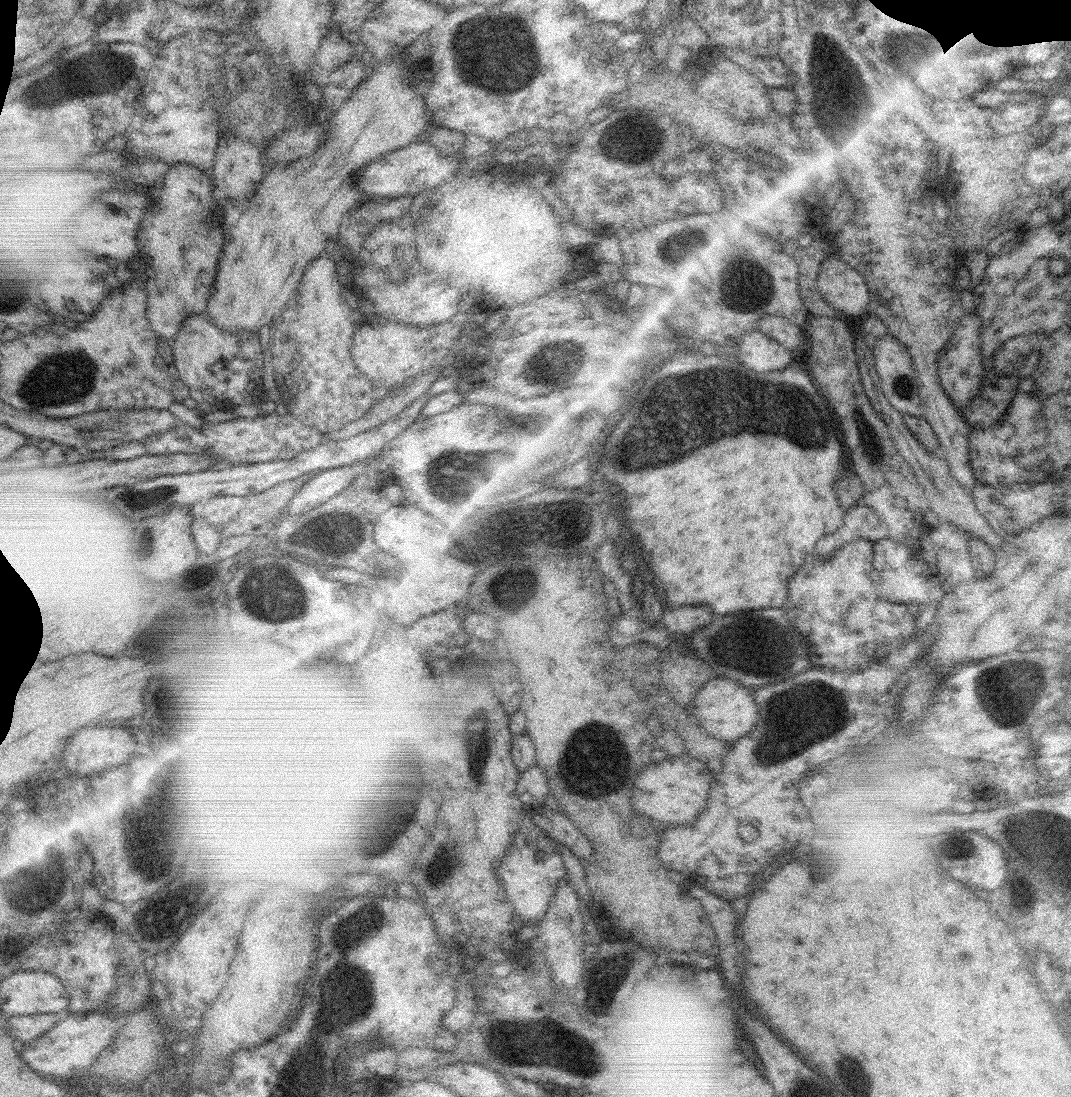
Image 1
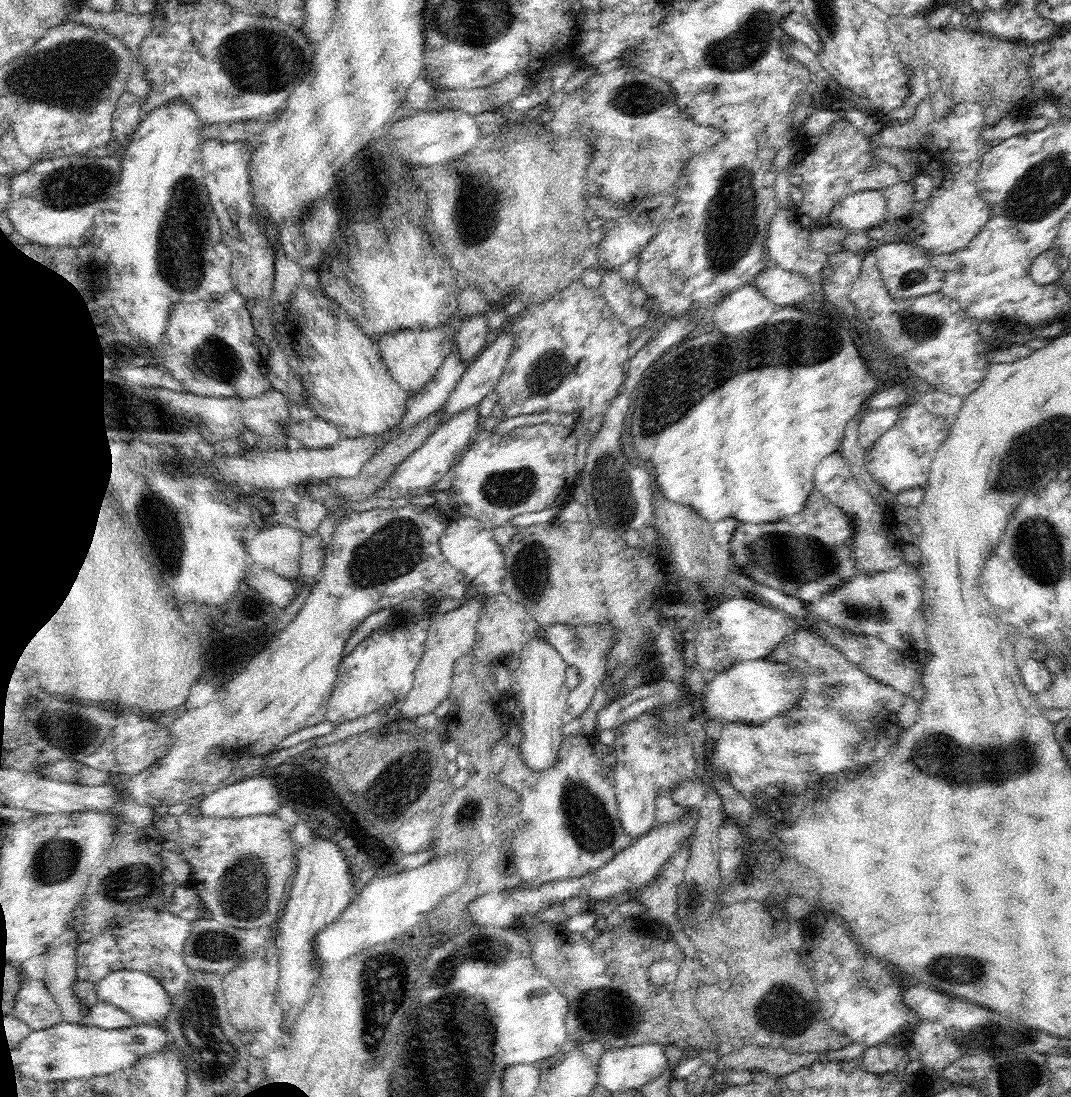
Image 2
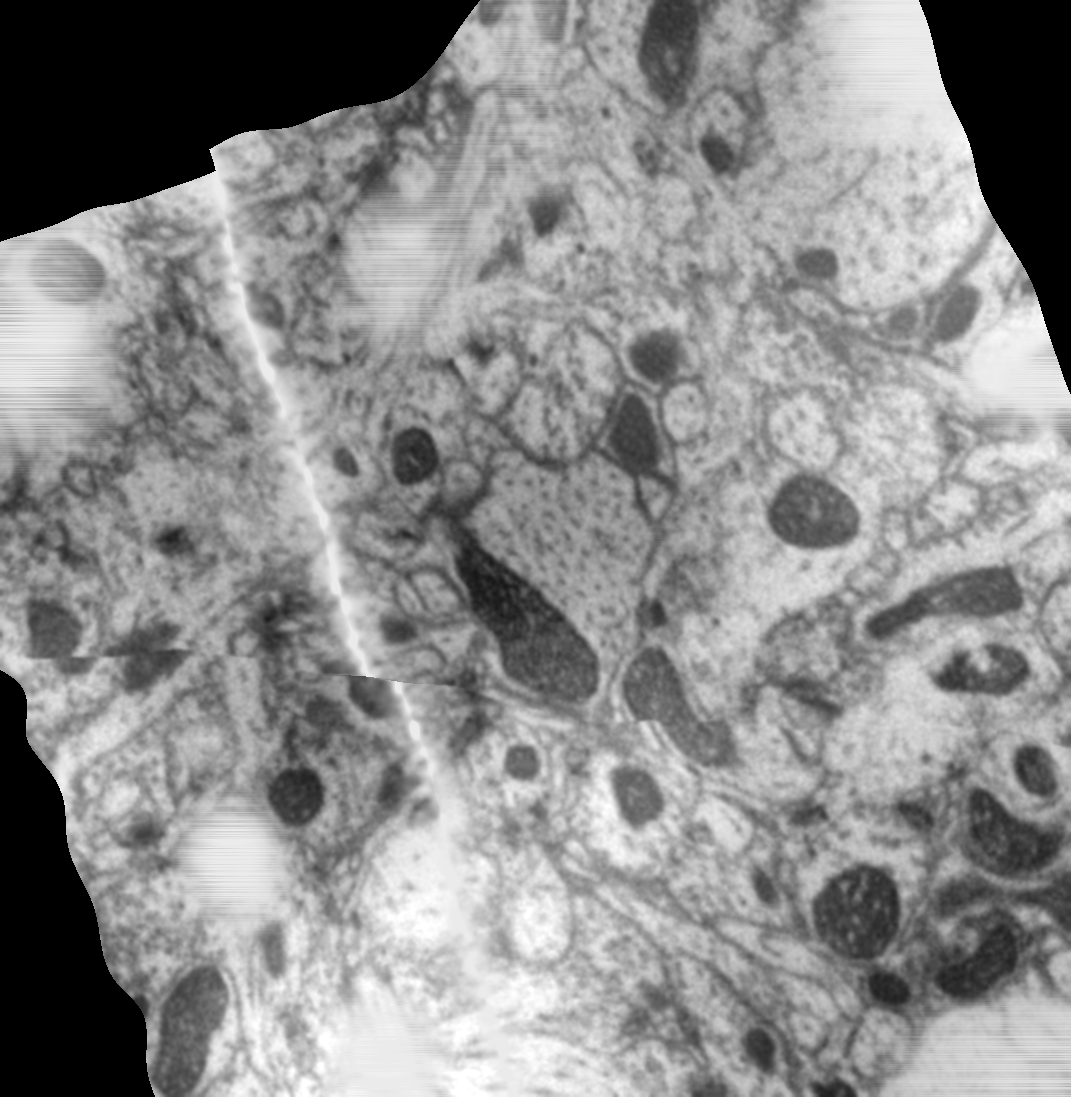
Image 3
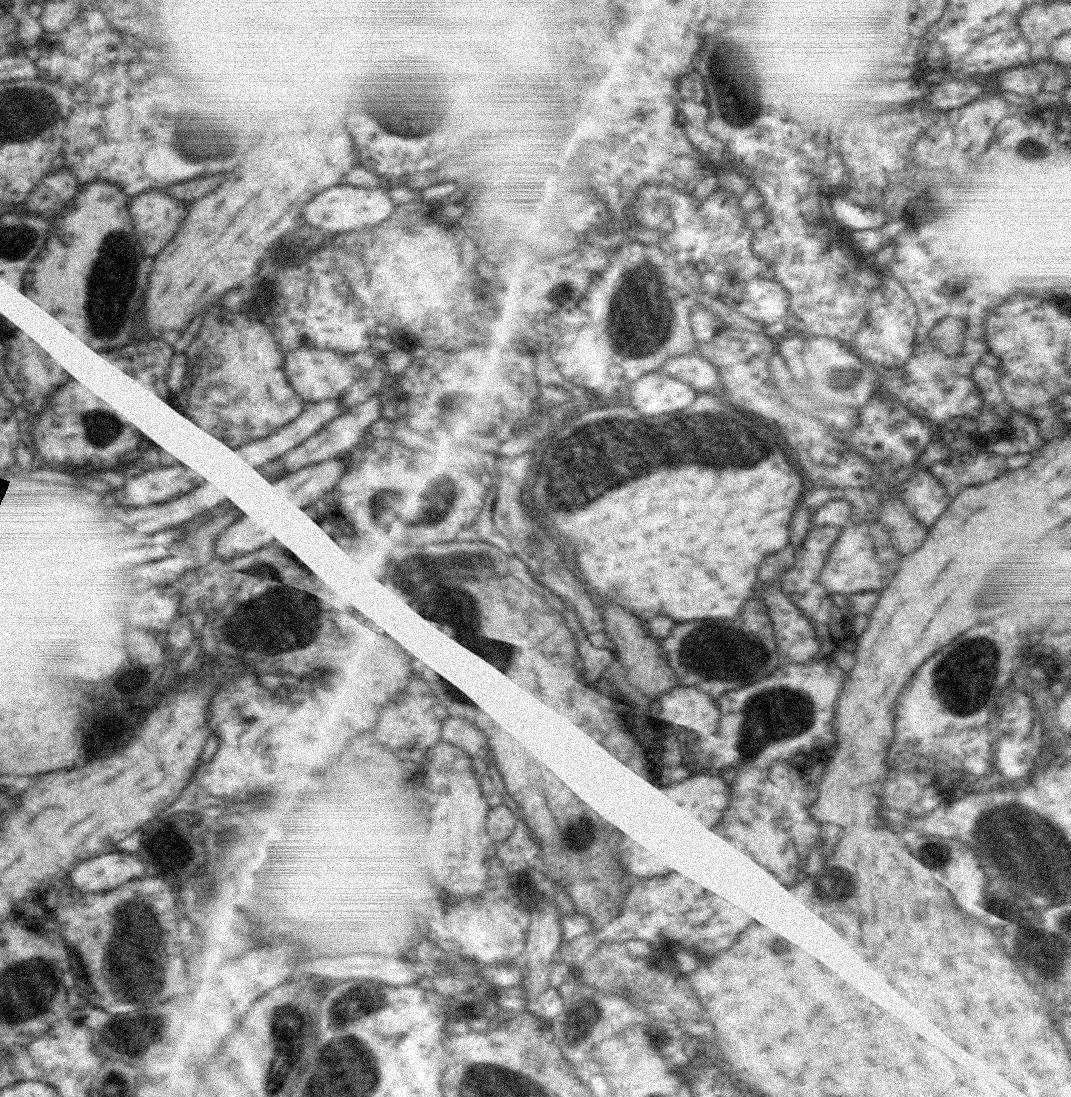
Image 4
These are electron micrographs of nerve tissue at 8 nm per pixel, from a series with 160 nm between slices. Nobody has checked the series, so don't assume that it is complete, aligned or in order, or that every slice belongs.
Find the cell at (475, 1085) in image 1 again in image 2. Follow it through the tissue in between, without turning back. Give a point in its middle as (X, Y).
(628, 1068)

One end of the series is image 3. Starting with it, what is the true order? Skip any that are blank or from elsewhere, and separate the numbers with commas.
3, 1, 4, 2

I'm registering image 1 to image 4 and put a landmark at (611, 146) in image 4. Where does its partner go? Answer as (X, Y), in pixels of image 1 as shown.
(706, 124)

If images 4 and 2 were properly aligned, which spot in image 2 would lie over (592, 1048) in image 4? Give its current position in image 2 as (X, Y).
(709, 947)

